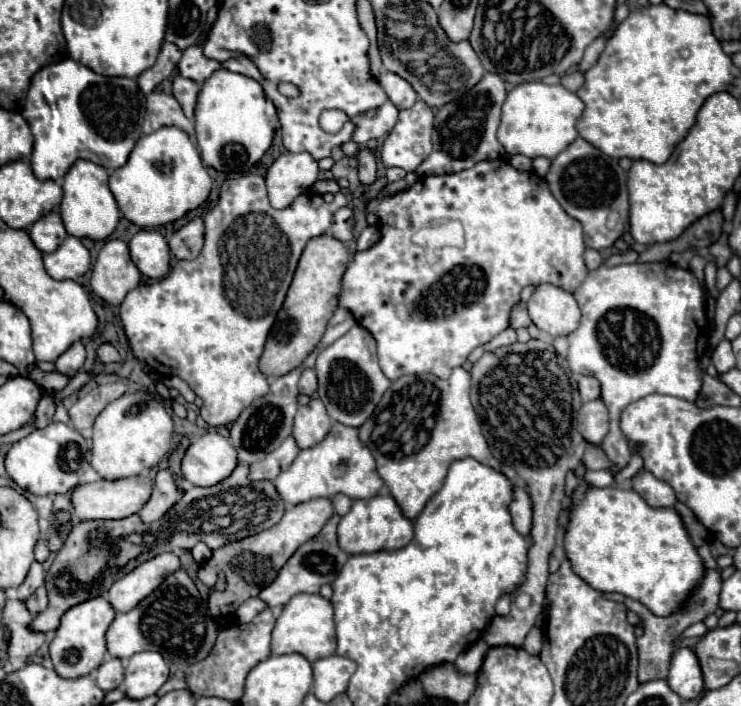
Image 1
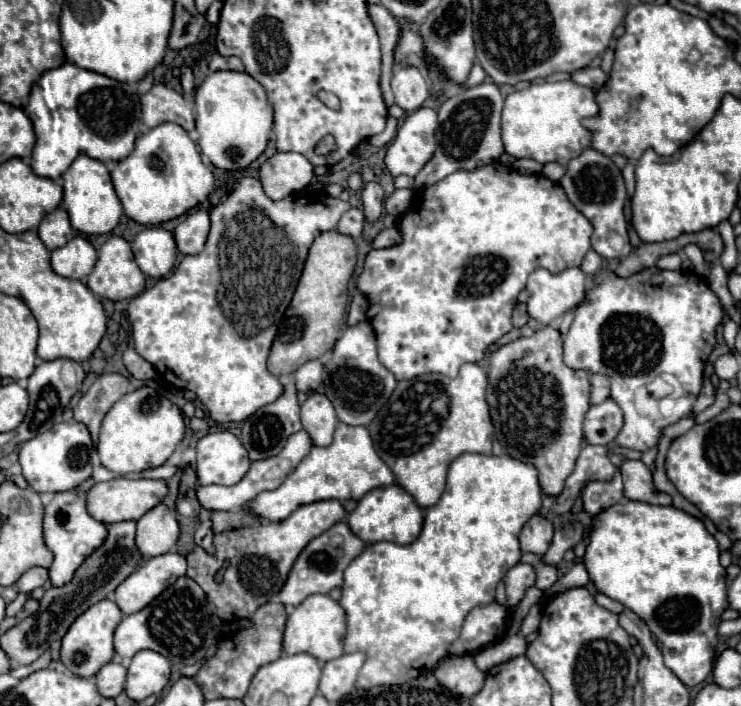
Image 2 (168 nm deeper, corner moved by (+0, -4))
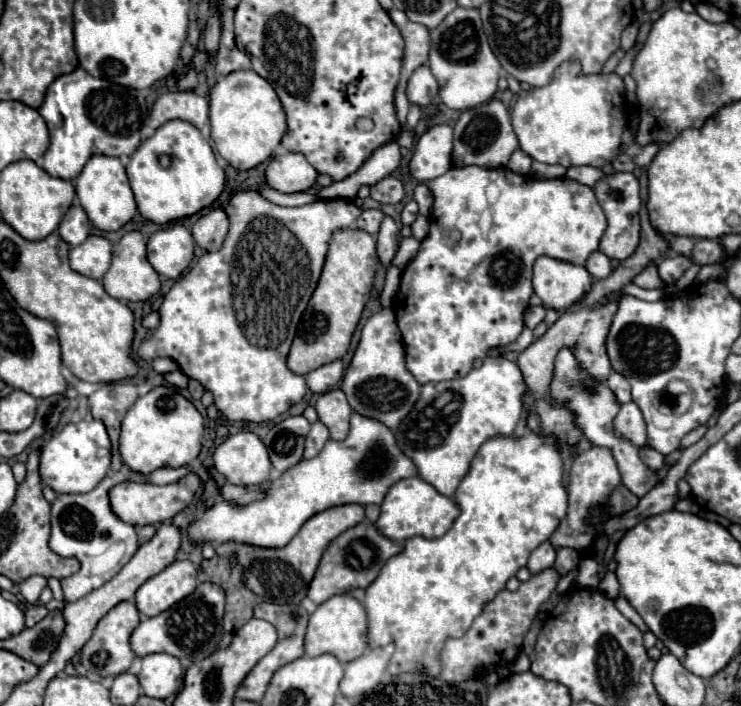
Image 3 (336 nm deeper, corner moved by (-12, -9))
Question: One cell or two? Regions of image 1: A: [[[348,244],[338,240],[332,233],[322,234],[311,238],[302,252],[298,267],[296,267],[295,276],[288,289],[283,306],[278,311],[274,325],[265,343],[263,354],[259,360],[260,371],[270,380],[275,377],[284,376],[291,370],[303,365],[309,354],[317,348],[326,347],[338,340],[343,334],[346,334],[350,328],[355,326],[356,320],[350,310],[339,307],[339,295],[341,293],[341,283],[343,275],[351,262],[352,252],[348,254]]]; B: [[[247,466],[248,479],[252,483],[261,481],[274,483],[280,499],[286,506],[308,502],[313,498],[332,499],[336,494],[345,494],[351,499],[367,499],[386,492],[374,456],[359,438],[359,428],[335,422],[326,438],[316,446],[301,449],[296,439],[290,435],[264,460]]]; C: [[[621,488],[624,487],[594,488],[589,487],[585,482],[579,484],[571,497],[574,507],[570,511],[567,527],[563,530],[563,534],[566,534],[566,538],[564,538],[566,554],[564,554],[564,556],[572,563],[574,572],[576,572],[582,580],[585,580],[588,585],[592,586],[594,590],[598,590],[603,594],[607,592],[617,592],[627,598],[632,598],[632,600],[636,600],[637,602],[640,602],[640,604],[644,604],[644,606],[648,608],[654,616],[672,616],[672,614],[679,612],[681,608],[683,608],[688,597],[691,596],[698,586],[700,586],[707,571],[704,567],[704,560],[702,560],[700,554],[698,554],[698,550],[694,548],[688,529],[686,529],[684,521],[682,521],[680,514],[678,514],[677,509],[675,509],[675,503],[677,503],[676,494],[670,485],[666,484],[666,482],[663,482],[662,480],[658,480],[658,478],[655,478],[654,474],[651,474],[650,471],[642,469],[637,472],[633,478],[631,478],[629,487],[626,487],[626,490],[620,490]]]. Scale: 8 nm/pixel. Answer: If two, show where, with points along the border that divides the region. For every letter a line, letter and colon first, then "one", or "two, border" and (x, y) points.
A: two, border (338, 306), (326, 324), (321, 337), (320, 347)
B: two, border (301, 449), (289, 466), (273, 482)
C: two, border (628, 487), (637, 492), (654, 507), (674, 507)

